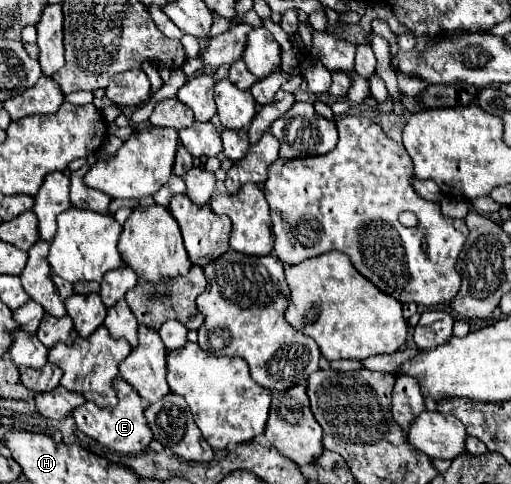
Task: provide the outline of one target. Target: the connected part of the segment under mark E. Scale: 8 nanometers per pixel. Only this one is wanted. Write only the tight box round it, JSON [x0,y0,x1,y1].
[72,377,152,455]

